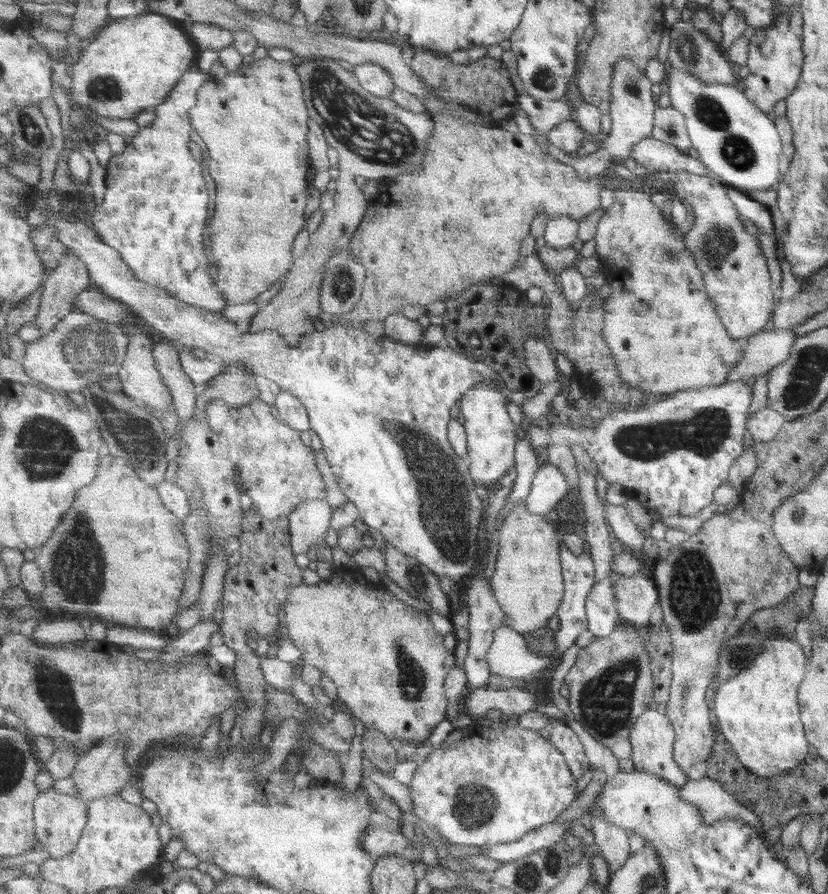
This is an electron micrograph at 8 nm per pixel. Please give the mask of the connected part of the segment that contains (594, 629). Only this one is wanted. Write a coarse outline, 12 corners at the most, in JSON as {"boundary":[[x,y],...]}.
{"boundary":[[611,578],[588,597],[589,630],[608,638],[623,620]]}

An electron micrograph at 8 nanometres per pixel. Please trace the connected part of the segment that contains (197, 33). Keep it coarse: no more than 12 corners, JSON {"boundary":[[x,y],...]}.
{"boundary":[[206,22],[186,26],[201,50],[234,47],[234,31]]}

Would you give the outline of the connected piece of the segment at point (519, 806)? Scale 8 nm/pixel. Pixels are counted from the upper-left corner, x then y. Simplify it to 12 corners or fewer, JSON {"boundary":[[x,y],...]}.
{"boundary":[[521,723],[454,729],[418,765],[449,841],[522,841],[574,804],[563,751]]}

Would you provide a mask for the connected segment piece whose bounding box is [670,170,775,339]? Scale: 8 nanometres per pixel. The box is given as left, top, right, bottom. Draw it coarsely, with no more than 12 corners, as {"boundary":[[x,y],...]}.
{"boundary":[[676,172],[687,247],[732,338],[775,310],[759,240],[720,180]]}

